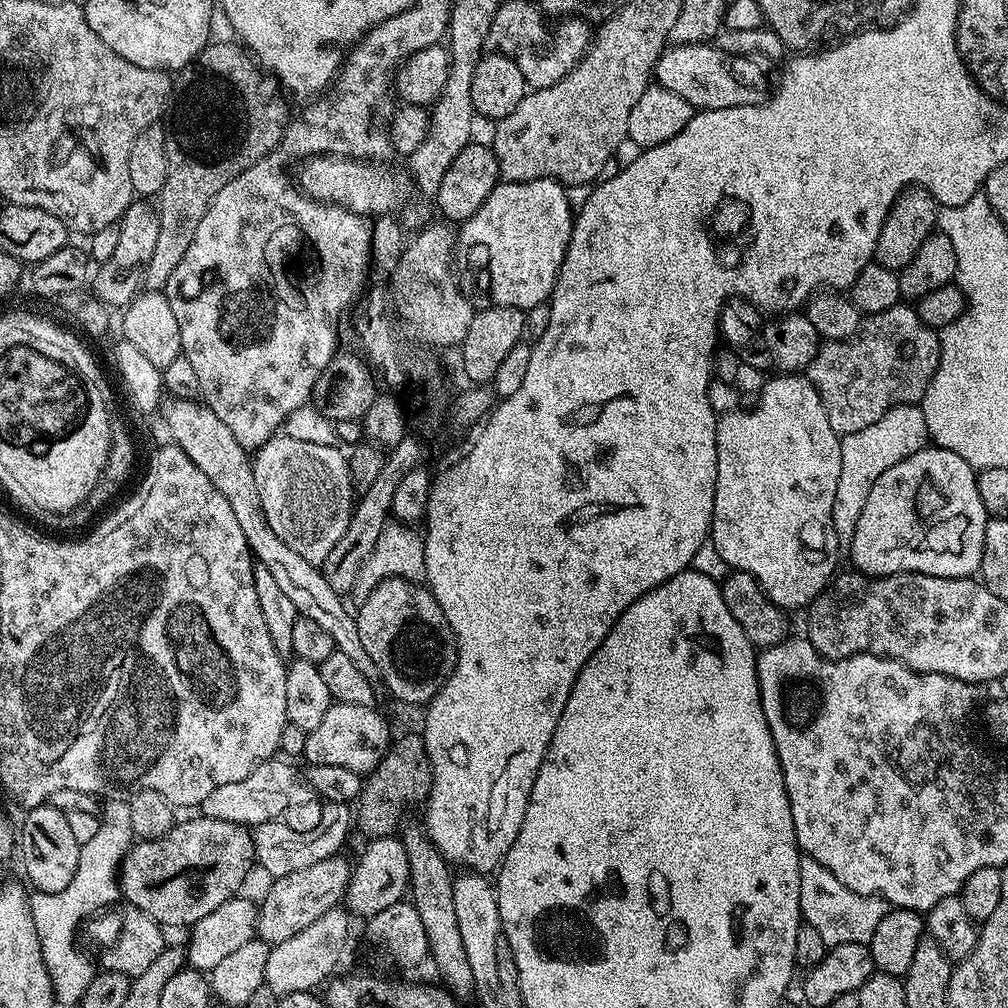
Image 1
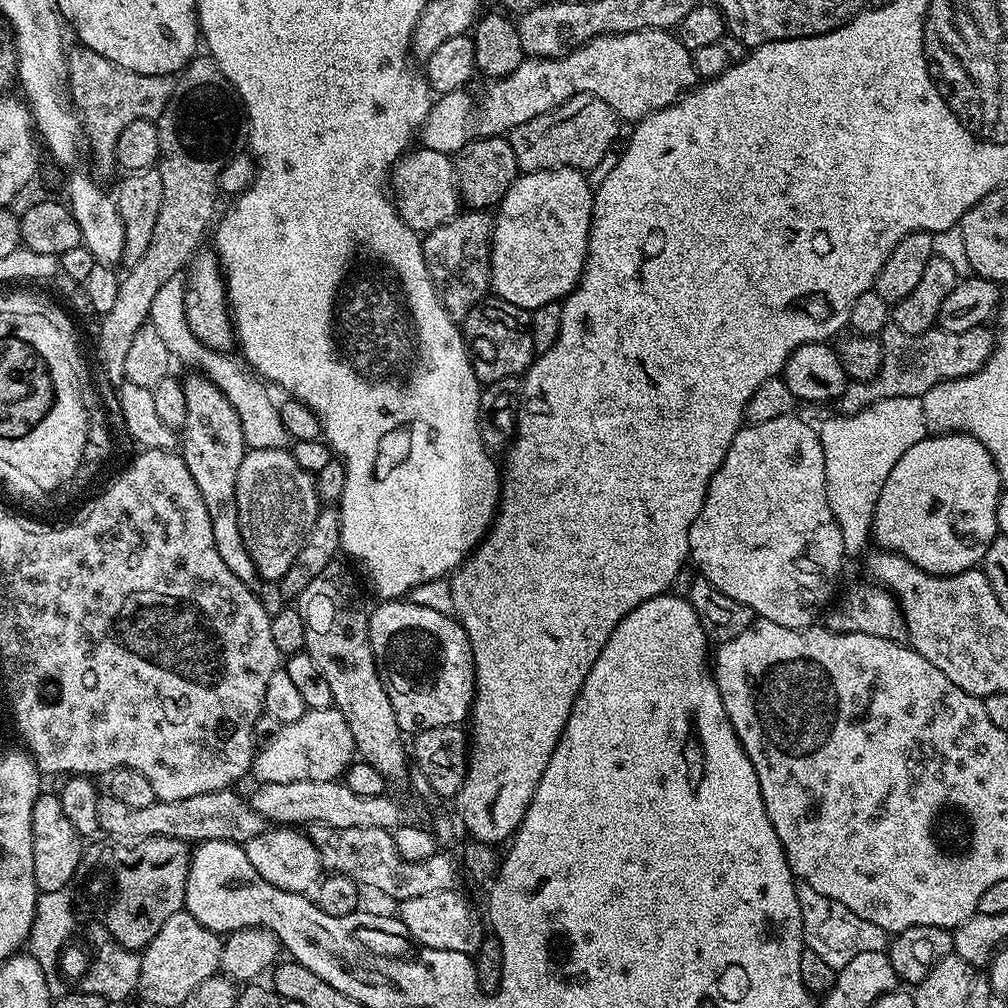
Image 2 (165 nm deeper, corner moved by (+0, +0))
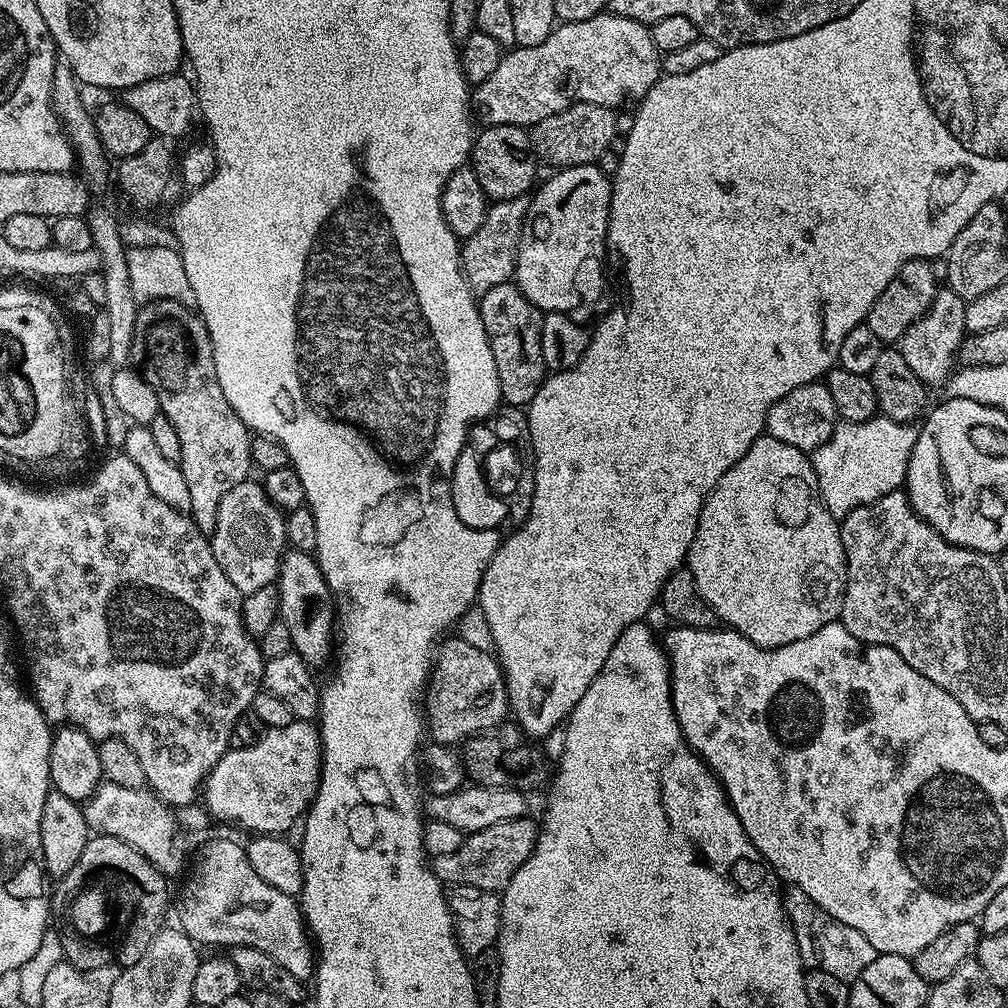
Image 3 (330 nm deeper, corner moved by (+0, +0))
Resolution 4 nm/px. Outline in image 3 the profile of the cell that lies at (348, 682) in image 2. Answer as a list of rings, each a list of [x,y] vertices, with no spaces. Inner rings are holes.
[[[285,551],[274,587],[280,595],[278,620],[286,626],[286,630],[290,630],[293,649],[310,666],[326,663],[328,655],[334,652],[334,601],[315,555],[310,552]]]

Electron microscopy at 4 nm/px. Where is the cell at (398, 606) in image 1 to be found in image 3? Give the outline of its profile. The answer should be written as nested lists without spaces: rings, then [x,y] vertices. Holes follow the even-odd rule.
[[[455,634],[441,639],[434,652],[434,674],[428,677],[426,691],[422,697],[422,708],[426,713],[427,735],[438,744],[456,746],[470,739],[471,736],[495,728],[507,717],[504,715],[509,715],[510,712],[508,687],[499,660],[492,652],[478,650],[475,646],[462,642],[462,638]]]

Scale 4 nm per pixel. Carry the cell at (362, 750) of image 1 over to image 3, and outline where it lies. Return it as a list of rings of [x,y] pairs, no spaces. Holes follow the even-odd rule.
[[[295,718],[290,726],[269,728],[251,744],[229,747],[223,758],[210,770],[202,785],[202,804],[213,821],[225,820],[245,828],[248,834],[284,834],[292,823],[308,811],[320,782],[320,734],[315,723]]]

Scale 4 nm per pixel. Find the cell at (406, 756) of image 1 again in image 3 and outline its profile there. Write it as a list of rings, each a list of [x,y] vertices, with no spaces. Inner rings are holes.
[[[501,722],[487,732],[463,741],[459,749],[460,761],[464,763],[464,775],[471,783],[482,786],[502,786],[529,790],[539,784],[547,785],[550,780],[550,764],[536,748],[531,748],[520,725],[515,722]]]

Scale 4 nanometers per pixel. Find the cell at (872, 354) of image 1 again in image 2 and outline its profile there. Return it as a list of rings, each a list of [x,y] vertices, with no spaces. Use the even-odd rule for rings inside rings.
[[[889,323],[878,339],[882,346],[882,366],[872,380],[849,383],[838,401],[839,411],[861,412],[866,406],[882,398],[918,396],[923,398],[934,386],[944,380],[957,380],[974,374],[992,357],[992,350],[998,340],[991,327],[981,326],[965,332],[947,332],[932,327],[929,332],[915,336],[906,334],[896,324]]]

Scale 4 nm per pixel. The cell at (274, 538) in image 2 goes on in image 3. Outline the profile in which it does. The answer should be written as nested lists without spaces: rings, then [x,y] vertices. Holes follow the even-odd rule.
[[[254,480],[238,482],[238,486],[230,486],[222,494],[218,520],[210,533],[212,553],[218,558],[218,566],[222,566],[222,574],[242,594],[262,590],[275,581],[288,544],[285,513],[264,492],[263,483],[256,481],[255,484]]]

